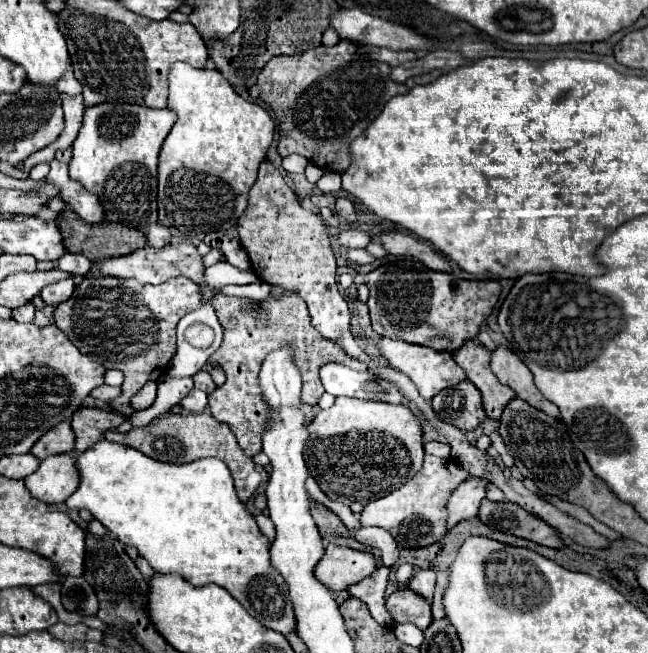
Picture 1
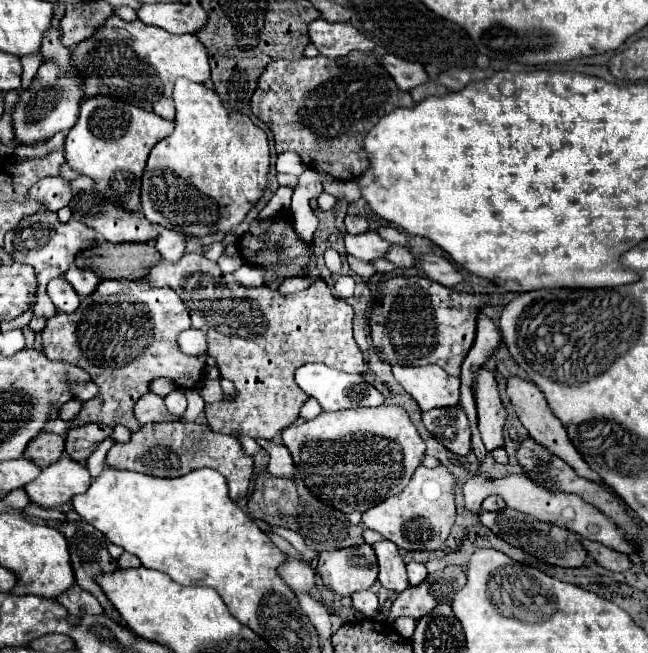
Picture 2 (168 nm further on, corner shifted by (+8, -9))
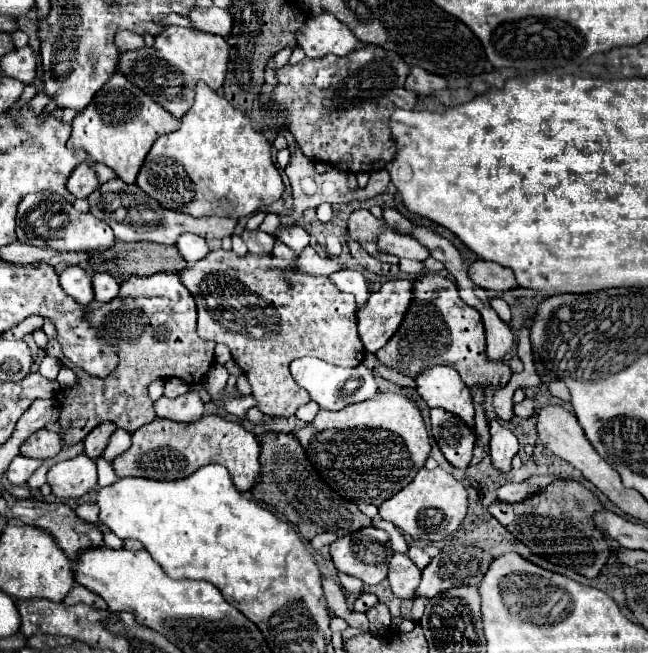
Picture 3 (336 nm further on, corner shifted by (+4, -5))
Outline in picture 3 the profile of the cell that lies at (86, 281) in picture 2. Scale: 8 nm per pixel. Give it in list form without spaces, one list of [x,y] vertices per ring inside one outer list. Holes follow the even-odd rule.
[[[92,272],[92,288],[94,288],[94,300],[108,302],[118,296],[118,282],[104,272]]]

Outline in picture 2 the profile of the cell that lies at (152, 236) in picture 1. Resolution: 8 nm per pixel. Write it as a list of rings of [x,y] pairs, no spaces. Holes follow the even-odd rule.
[[[160,228],[162,236],[156,240],[156,248],[158,252],[162,254],[164,260],[170,260],[170,262],[178,262],[188,250],[186,250],[186,234],[184,232],[176,232],[176,230],[166,230],[166,228]]]

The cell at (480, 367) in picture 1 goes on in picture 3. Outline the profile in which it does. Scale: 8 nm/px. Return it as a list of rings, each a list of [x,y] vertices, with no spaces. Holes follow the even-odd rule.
[[[492,420],[490,422],[490,458],[492,458],[492,464],[502,470],[502,472],[508,472],[512,466],[510,466],[510,460],[512,456],[518,452],[518,438],[512,430],[508,430],[500,420]]]

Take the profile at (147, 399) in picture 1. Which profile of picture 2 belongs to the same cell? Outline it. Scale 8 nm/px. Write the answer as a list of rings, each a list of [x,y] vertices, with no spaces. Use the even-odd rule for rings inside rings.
[[[148,392],[146,396],[142,396],[136,406],[134,406],[134,414],[136,420],[140,424],[150,424],[150,422],[168,422],[168,420],[178,420],[180,416],[174,416],[166,410],[164,406],[164,398],[154,396],[152,392]]]

